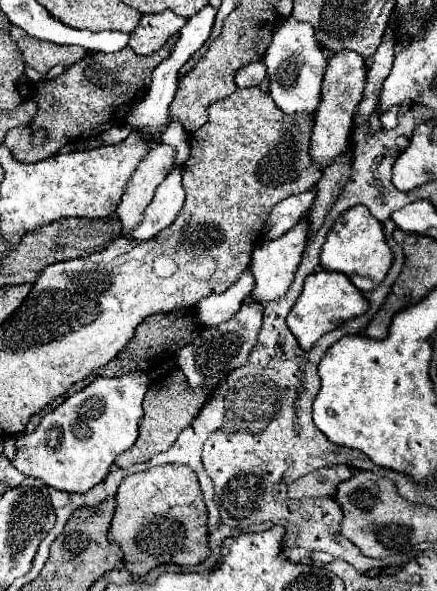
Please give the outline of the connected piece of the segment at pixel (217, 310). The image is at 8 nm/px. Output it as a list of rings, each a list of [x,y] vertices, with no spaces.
[[[244,270],[240,278],[222,294],[212,294],[210,298],[204,298],[202,304],[196,306],[198,320],[202,320],[208,328],[218,326],[220,322],[230,320],[254,288],[254,276],[250,270]]]

